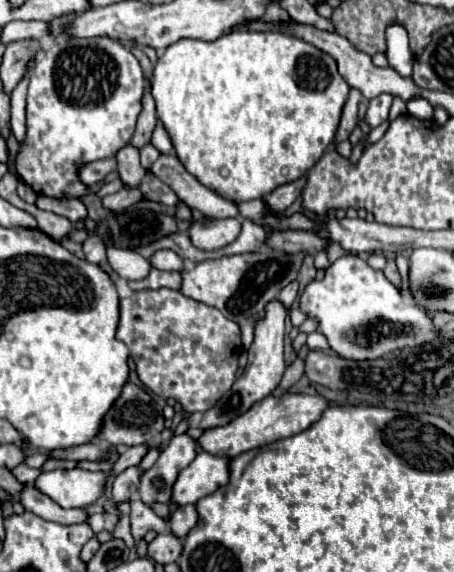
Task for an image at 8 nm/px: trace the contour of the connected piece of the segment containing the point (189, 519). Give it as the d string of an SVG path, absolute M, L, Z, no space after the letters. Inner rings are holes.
M183 505L183 507L177 507L173 513L171 513L171 519L169 519L169 529L175 537L179 539L185 539L187 533L191 531L191 527L197 523L197 515L195 515L195 507L193 505Z

